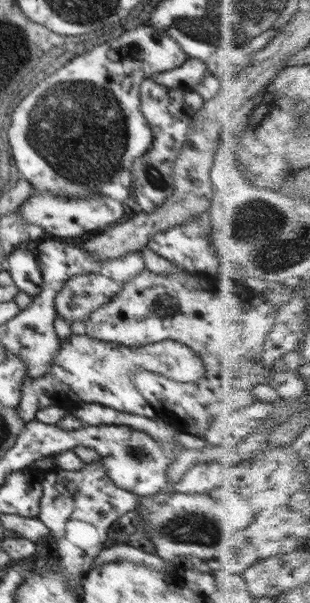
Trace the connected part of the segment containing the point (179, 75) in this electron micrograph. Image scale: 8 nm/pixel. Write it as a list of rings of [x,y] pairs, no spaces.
[[[189,56],[185,62],[176,69],[163,71],[155,76],[157,82],[169,88],[190,88],[193,84],[199,84],[206,75],[208,68],[204,62]]]

